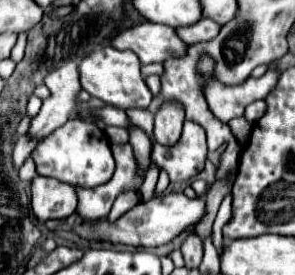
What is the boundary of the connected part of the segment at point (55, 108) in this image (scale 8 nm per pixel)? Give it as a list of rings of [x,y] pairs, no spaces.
[[[68,62],[56,68],[54,72],[50,72],[50,76],[46,76],[44,84],[50,88],[52,96],[44,100],[38,116],[30,122],[28,136],[34,140],[44,140],[58,126],[66,124],[70,114],[74,112],[76,94],[80,92],[78,66],[74,62]]]

